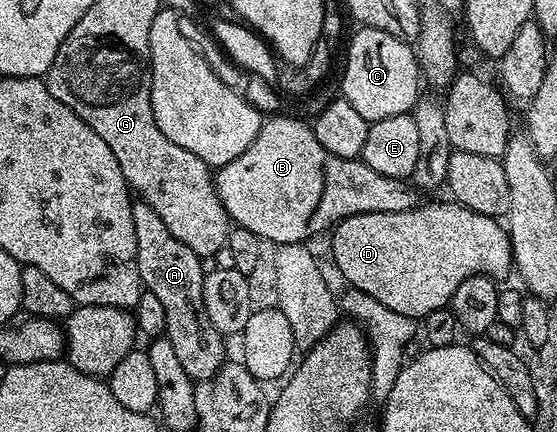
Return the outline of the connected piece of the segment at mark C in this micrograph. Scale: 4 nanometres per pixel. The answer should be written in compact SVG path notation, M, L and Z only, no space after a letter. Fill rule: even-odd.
M368 27L358 30L349 41L349 54L341 73L340 96L370 123L391 119L391 115L412 114L423 86L414 46L395 35L387 35L387 31Z

